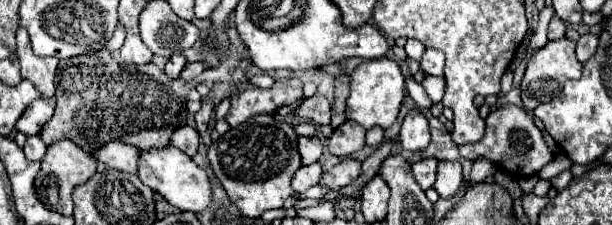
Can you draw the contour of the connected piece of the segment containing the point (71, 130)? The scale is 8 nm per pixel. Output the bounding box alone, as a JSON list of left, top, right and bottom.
[39,50,187,154]

